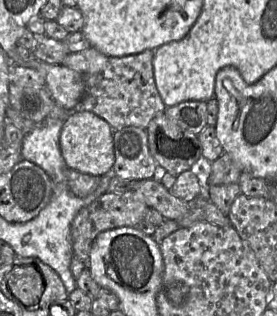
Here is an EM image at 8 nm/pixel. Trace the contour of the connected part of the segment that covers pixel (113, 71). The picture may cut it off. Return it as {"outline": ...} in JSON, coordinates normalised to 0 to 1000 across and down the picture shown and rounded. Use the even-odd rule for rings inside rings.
{"outline":[[[329,149],[249,168],[220,206],[282,228],[307,269],[303,304],[267,351],[329,354],[383,383],[408,411],[462,399],[527,408],[556,370],[599,348],[560,266],[556,161],[534,155],[487,174],[397,180]]]}

